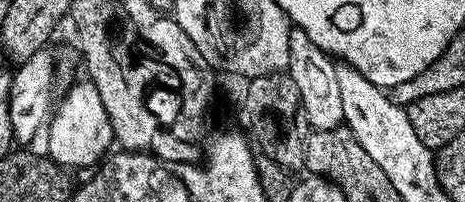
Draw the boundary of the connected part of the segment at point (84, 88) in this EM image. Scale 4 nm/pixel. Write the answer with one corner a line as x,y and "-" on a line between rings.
90,80
81,81
68,91
60,105
58,102
46,130
48,158
70,169
96,166
110,152
115,141
111,121
97,89

